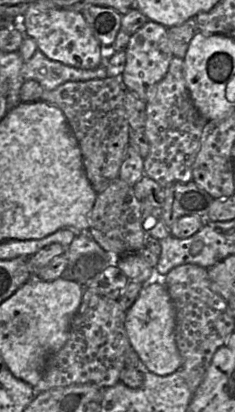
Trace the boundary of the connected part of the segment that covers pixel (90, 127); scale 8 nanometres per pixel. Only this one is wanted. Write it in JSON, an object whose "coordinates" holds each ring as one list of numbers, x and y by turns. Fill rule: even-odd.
{"coordinates":[[121,76,69,81,53,90,46,90,39,82,28,80,20,89,21,103,44,101,63,111,80,146,87,178,97,194,119,178,120,166,129,145,130,126,124,98,125,88]]}

